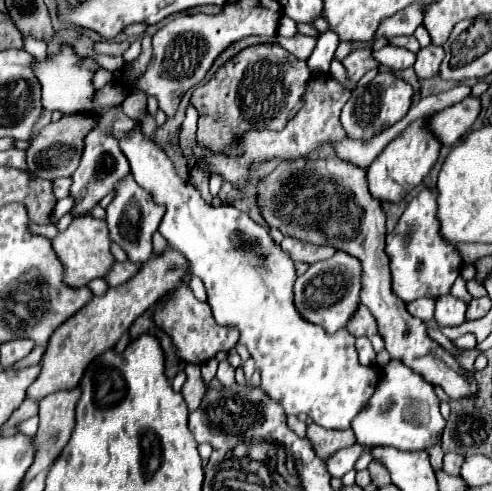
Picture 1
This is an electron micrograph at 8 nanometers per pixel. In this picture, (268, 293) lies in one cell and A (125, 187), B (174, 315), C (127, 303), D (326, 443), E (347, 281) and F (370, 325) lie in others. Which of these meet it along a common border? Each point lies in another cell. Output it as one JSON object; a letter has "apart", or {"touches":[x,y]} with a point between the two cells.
{"A":{"touches":[152,198]},"B":{"touches":[222,325]},"C":{"touches":[181,255]},"D":{"touches":[327,427]},"E":{"touches":[308,319]},"F":{"touches":[351,333]}}

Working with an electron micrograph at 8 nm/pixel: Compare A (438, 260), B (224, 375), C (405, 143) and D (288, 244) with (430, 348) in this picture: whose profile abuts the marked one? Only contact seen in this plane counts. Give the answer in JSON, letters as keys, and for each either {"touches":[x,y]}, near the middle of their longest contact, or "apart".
{"A":{"touches":[390,272]},"B":"apart","C":{"touches":[369,190]},"D":{"touches":[309,242]}}

